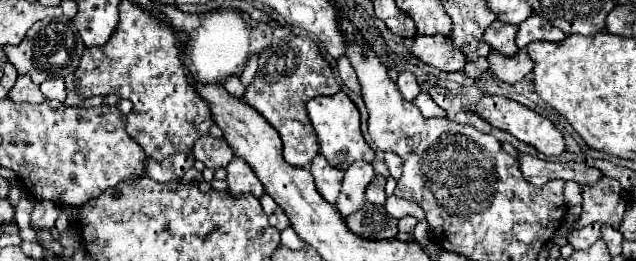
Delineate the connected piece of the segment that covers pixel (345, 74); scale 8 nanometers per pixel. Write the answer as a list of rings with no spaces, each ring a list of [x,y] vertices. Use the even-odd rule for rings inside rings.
[[[340,57],[340,59],[338,59],[338,73],[340,73],[342,83],[344,83],[348,89],[352,89],[354,93],[360,93],[358,77],[356,77],[356,73],[354,73],[354,69],[352,69],[352,65],[350,65],[350,61],[348,61],[348,57]]]

